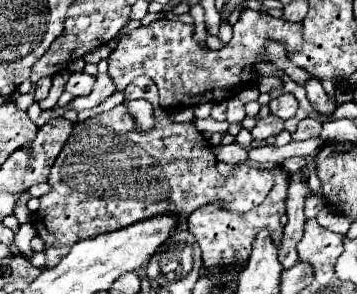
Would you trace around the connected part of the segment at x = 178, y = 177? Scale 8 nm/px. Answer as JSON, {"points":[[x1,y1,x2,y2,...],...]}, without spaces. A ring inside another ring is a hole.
{"points":[[140,76,128,86,128,100,136,96,150,100,156,110,156,126,152,132,136,134,134,120,128,114,126,104,122,102,112,112,104,112,88,118,82,124,76,124,68,142,62,148,62,154,58,154,54,170,50,172,48,178,52,192,42,196,40,208,32,214,32,224,38,236,44,240,46,268,54,268,76,242,84,238,94,238,100,232,114,232,142,218,150,218,154,214,164,214,164,212,182,214,182,218,188,218,196,208,210,202,224,202,230,210,246,212,252,206,258,206,274,186,274,176,266,168,238,166,228,176,220,176,216,172,216,156,210,148,210,142,204,138,204,134,200,134,194,128,194,124,170,122,168,110,164,110,158,104,158,88,150,78]]}

